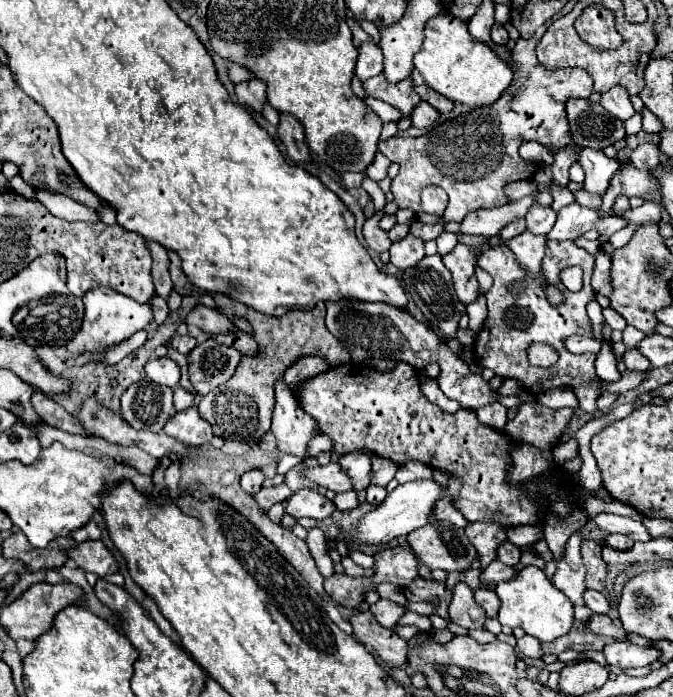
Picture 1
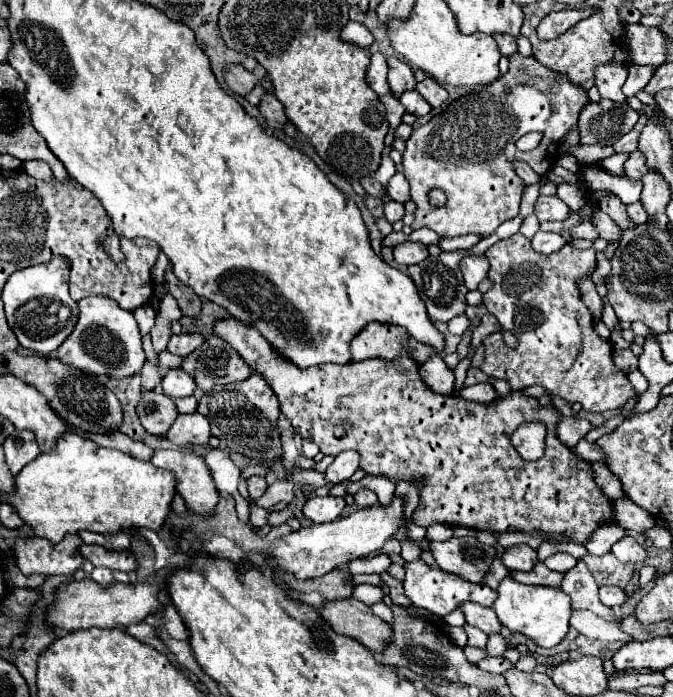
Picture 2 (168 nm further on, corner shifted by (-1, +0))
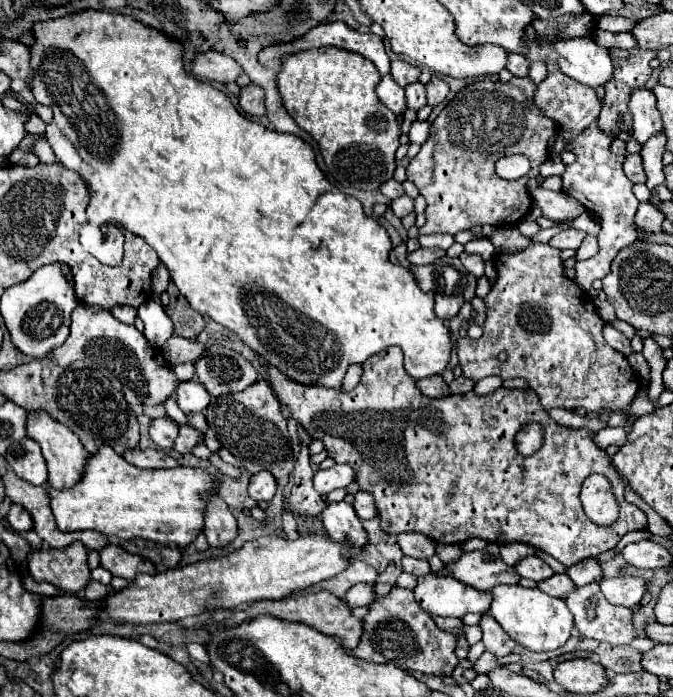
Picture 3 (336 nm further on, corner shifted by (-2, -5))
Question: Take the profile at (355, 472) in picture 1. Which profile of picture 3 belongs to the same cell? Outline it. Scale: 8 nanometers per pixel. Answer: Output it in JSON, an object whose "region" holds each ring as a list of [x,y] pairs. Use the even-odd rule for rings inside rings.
{"region":[[[332,465],[330,469],[318,471],[314,475],[314,489],[320,495],[328,495],[330,491],[338,489],[338,487],[346,487],[348,483],[354,481],[354,471],[350,465]]]}

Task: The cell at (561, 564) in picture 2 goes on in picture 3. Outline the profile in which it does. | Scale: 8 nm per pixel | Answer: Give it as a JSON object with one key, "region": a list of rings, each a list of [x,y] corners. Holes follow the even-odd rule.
{"region":[[[596,559],[580,561],[580,563],[572,565],[566,573],[570,575],[570,579],[572,579],[578,587],[582,587],[582,585],[586,585],[586,583],[592,583],[592,581],[600,581],[600,579],[602,579],[602,567],[600,567],[600,563],[598,563]]]}

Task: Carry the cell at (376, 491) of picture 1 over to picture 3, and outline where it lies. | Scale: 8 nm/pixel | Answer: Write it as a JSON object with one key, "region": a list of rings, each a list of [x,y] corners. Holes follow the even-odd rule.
{"region":[[[358,491],[354,499],[354,509],[360,519],[372,519],[376,517],[376,507],[374,507],[374,497],[370,493]]]}

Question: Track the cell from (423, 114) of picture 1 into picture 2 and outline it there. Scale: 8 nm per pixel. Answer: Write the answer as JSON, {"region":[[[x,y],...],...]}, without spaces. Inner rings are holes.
{"region":[[[415,90],[405,92],[399,100],[401,100],[401,104],[405,106],[405,110],[411,112],[411,114],[415,114],[417,118],[421,118],[421,116],[425,116],[425,114],[431,112],[431,106],[429,106],[429,104],[423,100],[423,96],[421,96],[419,92],[415,92]]]}

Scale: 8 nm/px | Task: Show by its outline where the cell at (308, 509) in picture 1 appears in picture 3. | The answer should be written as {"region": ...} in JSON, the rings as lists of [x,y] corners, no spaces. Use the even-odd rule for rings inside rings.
{"region":[[[344,501],[328,503],[322,513],[322,521],[334,541],[350,541],[350,545],[356,547],[364,547],[368,543],[368,533],[362,527],[362,521],[358,519],[354,507]]]}

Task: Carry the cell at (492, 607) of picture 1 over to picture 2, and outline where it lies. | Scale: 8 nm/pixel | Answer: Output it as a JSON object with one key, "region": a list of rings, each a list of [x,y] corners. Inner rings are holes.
{"region":[[[400,554],[388,555],[393,563],[405,564],[405,580],[403,580],[403,590],[405,596],[419,608],[429,610],[431,614],[443,618],[455,610],[457,604],[461,602],[477,602],[481,606],[493,606],[497,600],[497,592],[491,590],[487,584],[473,584],[467,580],[461,580],[461,576],[449,576],[447,572],[441,572],[437,566],[427,566],[423,560],[417,562],[406,562]]]}

